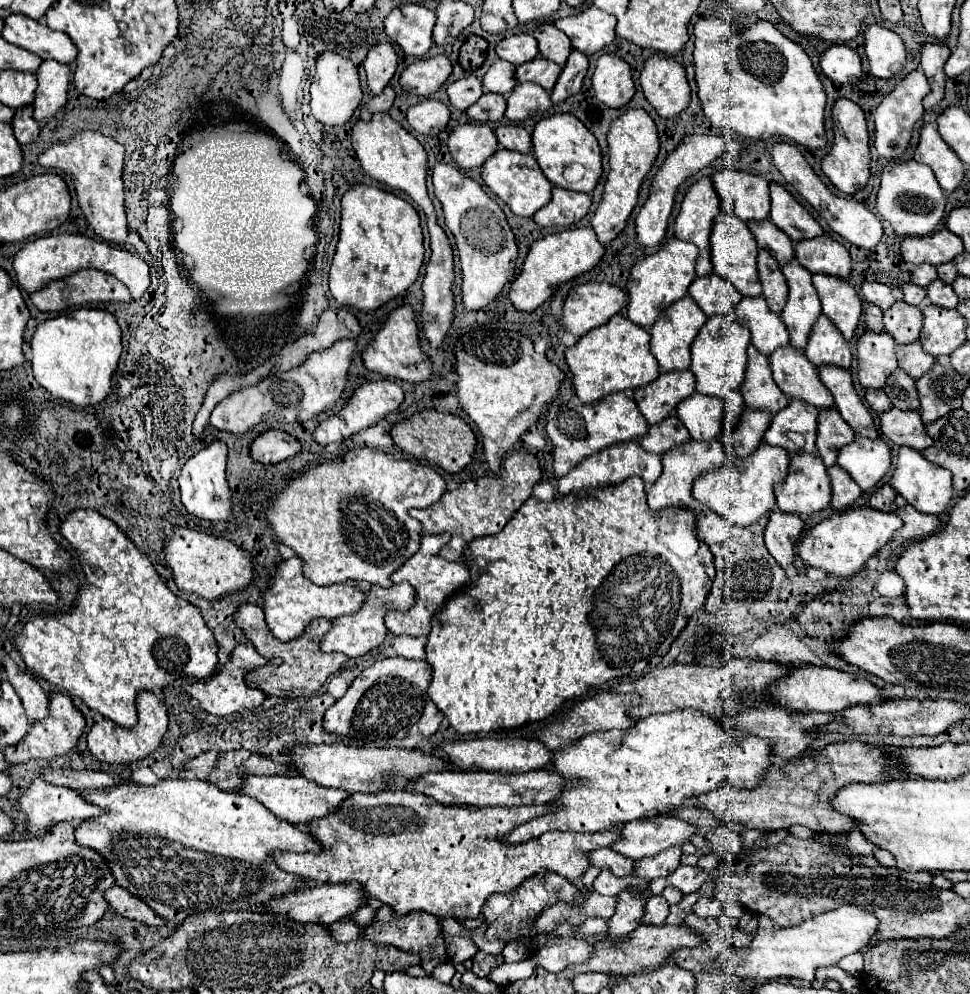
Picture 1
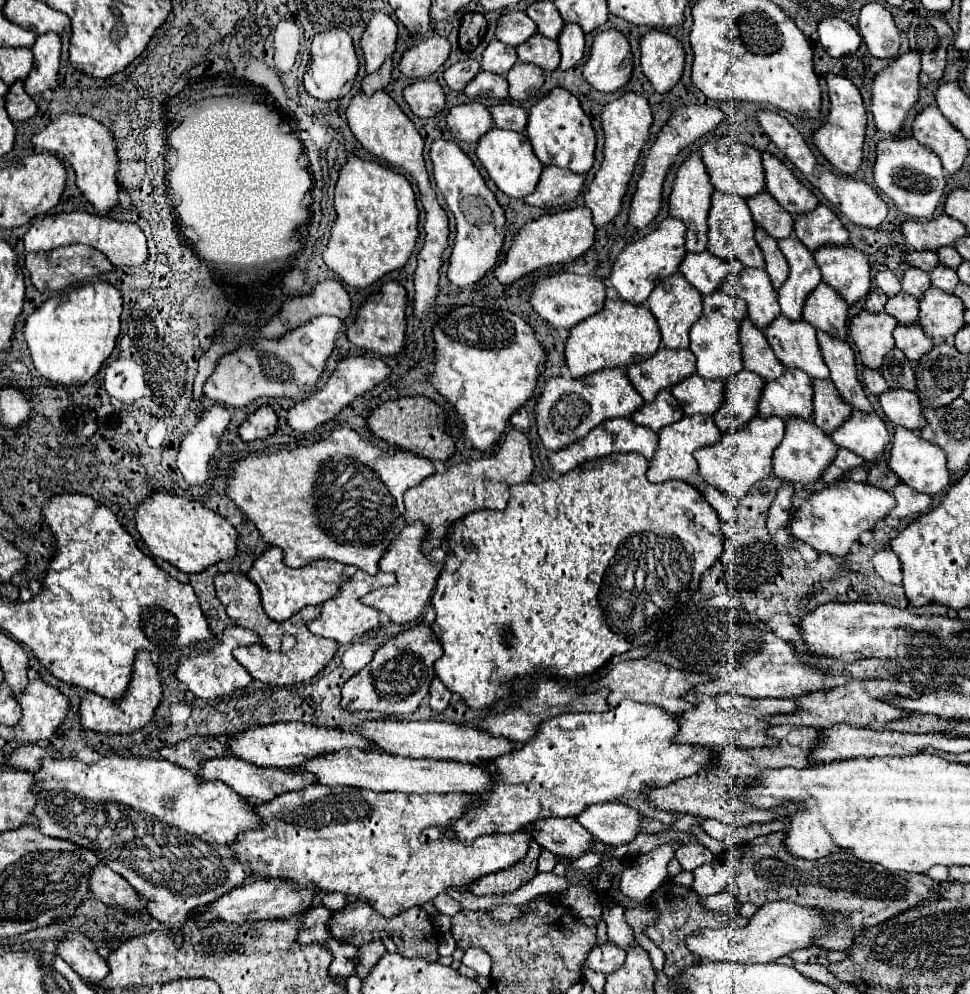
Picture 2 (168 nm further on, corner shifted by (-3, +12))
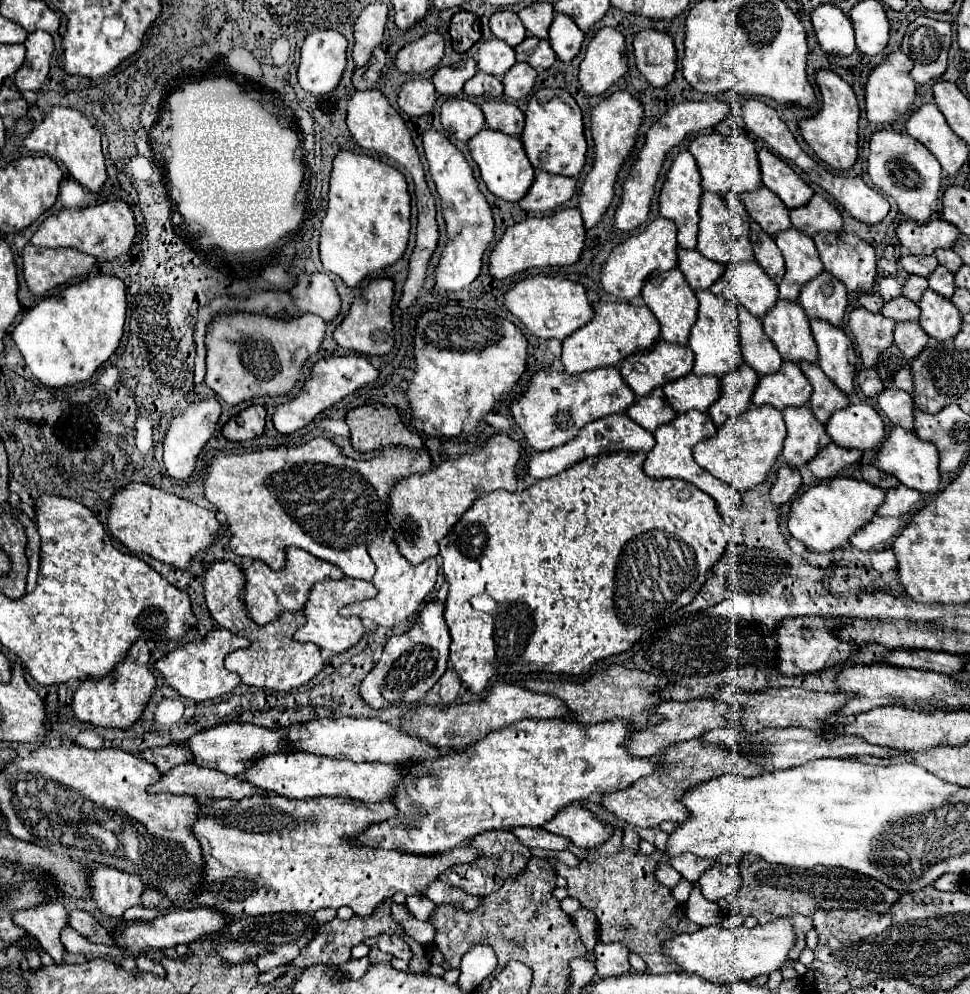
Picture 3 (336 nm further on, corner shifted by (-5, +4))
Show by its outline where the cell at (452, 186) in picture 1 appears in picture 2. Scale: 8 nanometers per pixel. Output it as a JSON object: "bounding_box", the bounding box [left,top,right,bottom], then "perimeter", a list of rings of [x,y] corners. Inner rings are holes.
{"bounding_box":[429,140,505,286],"perimeter":[[[435,140],[429,156],[433,160],[433,176],[437,188],[445,196],[445,202],[457,220],[457,236],[447,278],[455,286],[471,286],[497,266],[497,258],[505,242],[505,210],[499,206],[495,194],[487,188],[475,164],[455,142]]]}

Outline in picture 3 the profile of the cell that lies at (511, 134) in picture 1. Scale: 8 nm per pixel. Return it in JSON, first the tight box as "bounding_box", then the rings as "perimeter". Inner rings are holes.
{"bounding_box":[481,100,525,136],"perimeter":[[[489,100],[481,104],[481,110],[489,128],[505,132],[509,136],[519,136],[525,126],[523,112],[513,102]]]}

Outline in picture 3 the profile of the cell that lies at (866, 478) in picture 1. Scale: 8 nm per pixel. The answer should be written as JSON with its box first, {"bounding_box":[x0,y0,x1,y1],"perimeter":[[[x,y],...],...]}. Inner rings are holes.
{"bounding_box":[825,402,885,450],"perimeter":[[[853,402],[847,408],[835,410],[825,428],[835,444],[857,450],[877,448],[885,436],[883,418],[867,402]]]}

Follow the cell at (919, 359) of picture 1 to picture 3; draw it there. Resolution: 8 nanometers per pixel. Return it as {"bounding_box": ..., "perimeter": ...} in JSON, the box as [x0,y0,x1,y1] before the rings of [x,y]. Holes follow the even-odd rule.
{"bounding_box":[893,322,929,360],"perimeter":[[[919,322],[895,324],[893,334],[895,334],[895,344],[905,354],[907,360],[913,360],[927,346],[927,340],[929,340],[929,336],[921,330]]]}

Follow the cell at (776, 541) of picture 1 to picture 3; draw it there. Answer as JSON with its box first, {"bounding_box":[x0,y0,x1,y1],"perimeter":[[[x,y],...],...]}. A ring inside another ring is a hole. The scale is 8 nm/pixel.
{"bounding_box":[771,464,801,504],"perimeter":[[[781,464],[777,470],[777,480],[771,488],[771,500],[775,504],[785,504],[795,496],[799,486],[801,486],[799,470],[789,470],[789,466]]]}

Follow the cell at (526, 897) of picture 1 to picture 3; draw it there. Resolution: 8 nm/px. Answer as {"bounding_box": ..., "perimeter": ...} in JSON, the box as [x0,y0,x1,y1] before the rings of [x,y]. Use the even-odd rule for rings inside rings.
{"bounding_box":[439,830,531,896],"perimeter":[[[491,830],[485,834],[477,834],[477,838],[473,838],[473,842],[469,842],[469,846],[475,848],[481,854],[481,858],[477,858],[477,862],[471,862],[471,864],[461,864],[461,866],[449,868],[447,872],[439,874],[439,880],[443,880],[445,884],[459,888],[467,894],[473,894],[473,896],[491,894],[493,890],[497,890],[501,886],[501,882],[505,878],[517,876],[531,858],[529,848],[523,846],[511,832],[505,832],[505,830]]]}

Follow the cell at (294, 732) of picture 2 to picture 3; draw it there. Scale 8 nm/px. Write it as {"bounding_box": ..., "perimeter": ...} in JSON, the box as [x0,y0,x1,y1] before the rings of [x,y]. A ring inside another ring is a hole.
{"bounding_box":[185,722,287,776],"perimeter":[[[239,722],[219,724],[219,726],[213,726],[209,730],[197,732],[189,740],[185,740],[185,746],[191,750],[193,762],[197,766],[219,770],[227,776],[243,774],[245,768],[249,764],[253,764],[257,758],[261,758],[265,754],[283,752],[287,748],[283,730],[269,730],[269,728],[261,728],[261,726],[253,726],[253,724],[239,724]]]}

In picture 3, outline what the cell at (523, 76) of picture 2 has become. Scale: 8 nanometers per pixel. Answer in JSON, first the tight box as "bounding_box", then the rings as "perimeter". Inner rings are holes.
{"bounding_box":[501,62,537,100],"perimeter":[[[525,62],[513,64],[501,80],[503,88],[505,88],[505,96],[511,100],[525,98],[535,84],[535,76],[537,76],[537,72],[529,64],[525,64]]]}

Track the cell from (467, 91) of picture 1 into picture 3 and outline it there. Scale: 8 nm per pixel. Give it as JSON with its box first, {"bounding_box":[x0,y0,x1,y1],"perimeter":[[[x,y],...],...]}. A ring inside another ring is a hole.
{"bounding_box":[433,58,477,96],"perimeter":[[[467,58],[459,64],[453,66],[445,66],[435,70],[433,74],[433,86],[439,94],[447,94],[447,96],[455,96],[463,90],[463,84],[473,78],[473,74],[477,72],[477,62],[473,58]]]}

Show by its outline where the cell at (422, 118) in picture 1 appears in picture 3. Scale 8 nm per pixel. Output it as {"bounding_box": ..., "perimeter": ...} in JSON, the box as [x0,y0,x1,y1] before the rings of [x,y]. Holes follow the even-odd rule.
{"bounding_box":[397,76,437,116],"perimeter":[[[415,76],[413,80],[407,80],[401,86],[397,104],[409,116],[423,116],[433,110],[435,100],[437,100],[437,94],[435,94],[433,82],[423,76]]]}

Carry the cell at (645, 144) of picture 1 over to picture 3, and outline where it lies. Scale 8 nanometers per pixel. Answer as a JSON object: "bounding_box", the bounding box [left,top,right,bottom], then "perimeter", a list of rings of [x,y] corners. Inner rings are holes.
{"bounding_box":[579,90,643,228],"perimeter":[[[617,90],[611,96],[607,96],[603,102],[599,102],[593,112],[591,112],[591,134],[595,142],[595,158],[593,158],[593,168],[585,176],[581,194],[579,194],[579,210],[581,218],[585,222],[585,228],[593,228],[605,210],[609,208],[613,200],[613,184],[617,180],[617,172],[627,158],[627,154],[633,150],[637,130],[643,122],[643,108],[641,104],[625,90]]]}

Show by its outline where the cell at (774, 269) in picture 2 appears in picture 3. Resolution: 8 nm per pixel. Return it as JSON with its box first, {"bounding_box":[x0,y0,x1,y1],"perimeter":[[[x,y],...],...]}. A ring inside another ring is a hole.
{"bounding_box":[751,222,785,284],"perimeter":[[[751,222],[751,246],[753,246],[757,264],[769,274],[769,278],[775,284],[779,284],[785,276],[783,256],[777,248],[773,236],[765,234],[765,230],[761,230],[761,226],[757,226],[757,222]]]}

